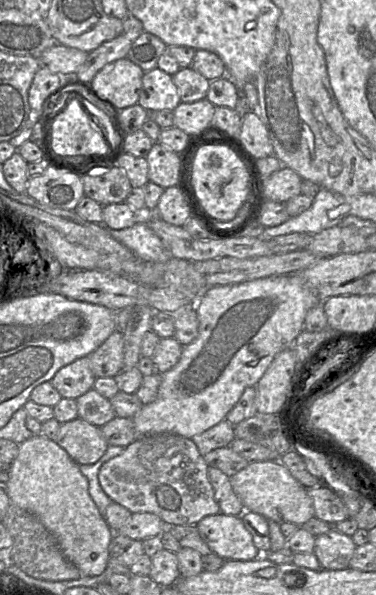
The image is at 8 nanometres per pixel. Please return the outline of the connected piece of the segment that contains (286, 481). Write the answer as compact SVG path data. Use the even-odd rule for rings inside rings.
M279 460L250 462L245 468L231 476L230 481L245 511L255 512L277 523L290 522L298 526L315 516L307 489Z

